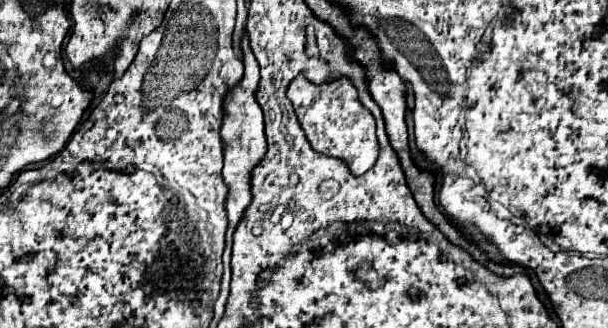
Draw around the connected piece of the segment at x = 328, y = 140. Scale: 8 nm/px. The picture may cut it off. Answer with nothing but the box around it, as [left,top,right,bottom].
[288,74,378,176]

